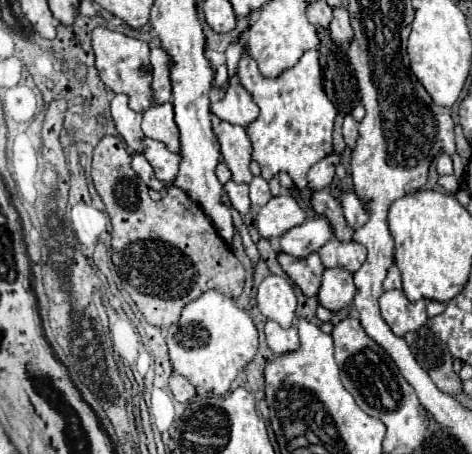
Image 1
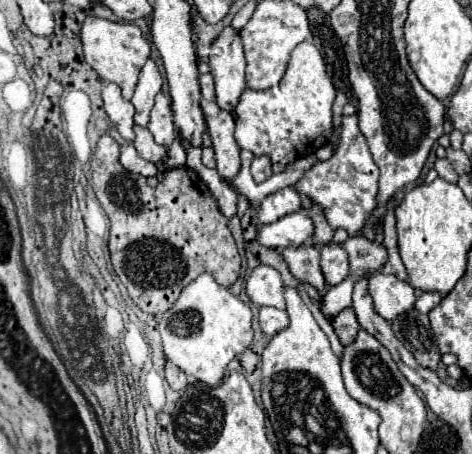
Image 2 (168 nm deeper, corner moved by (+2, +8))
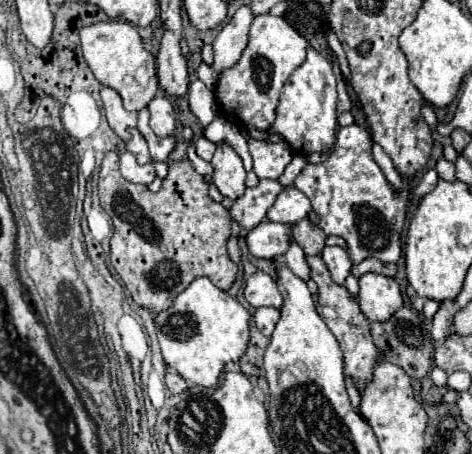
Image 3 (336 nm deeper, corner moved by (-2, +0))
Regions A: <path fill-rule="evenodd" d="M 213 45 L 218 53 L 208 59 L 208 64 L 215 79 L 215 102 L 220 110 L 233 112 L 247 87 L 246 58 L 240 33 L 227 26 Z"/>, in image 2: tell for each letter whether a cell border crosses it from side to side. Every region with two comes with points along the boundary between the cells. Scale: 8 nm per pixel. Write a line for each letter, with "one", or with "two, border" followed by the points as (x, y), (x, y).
A: one

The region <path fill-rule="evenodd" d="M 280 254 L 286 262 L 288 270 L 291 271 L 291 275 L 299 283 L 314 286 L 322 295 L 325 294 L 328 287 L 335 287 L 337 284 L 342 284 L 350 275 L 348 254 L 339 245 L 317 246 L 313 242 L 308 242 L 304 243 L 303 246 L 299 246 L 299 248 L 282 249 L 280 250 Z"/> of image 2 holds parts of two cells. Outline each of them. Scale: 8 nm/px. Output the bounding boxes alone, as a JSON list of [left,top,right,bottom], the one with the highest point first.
[[280,242,327,294],[320,245,350,288]]

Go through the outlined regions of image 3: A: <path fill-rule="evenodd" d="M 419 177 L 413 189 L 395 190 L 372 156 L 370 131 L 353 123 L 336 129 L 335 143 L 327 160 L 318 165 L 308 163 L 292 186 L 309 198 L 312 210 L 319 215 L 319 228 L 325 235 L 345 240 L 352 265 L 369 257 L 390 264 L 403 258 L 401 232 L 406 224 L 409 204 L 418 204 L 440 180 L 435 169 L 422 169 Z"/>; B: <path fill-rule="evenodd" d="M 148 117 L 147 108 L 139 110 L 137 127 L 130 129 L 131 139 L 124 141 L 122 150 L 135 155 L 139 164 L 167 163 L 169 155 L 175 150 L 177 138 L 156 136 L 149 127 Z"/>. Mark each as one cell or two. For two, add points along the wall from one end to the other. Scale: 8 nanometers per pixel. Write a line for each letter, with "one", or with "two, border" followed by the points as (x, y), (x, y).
A: one
B: two, border (136, 128), (146, 142), (150, 159), (153, 162)

